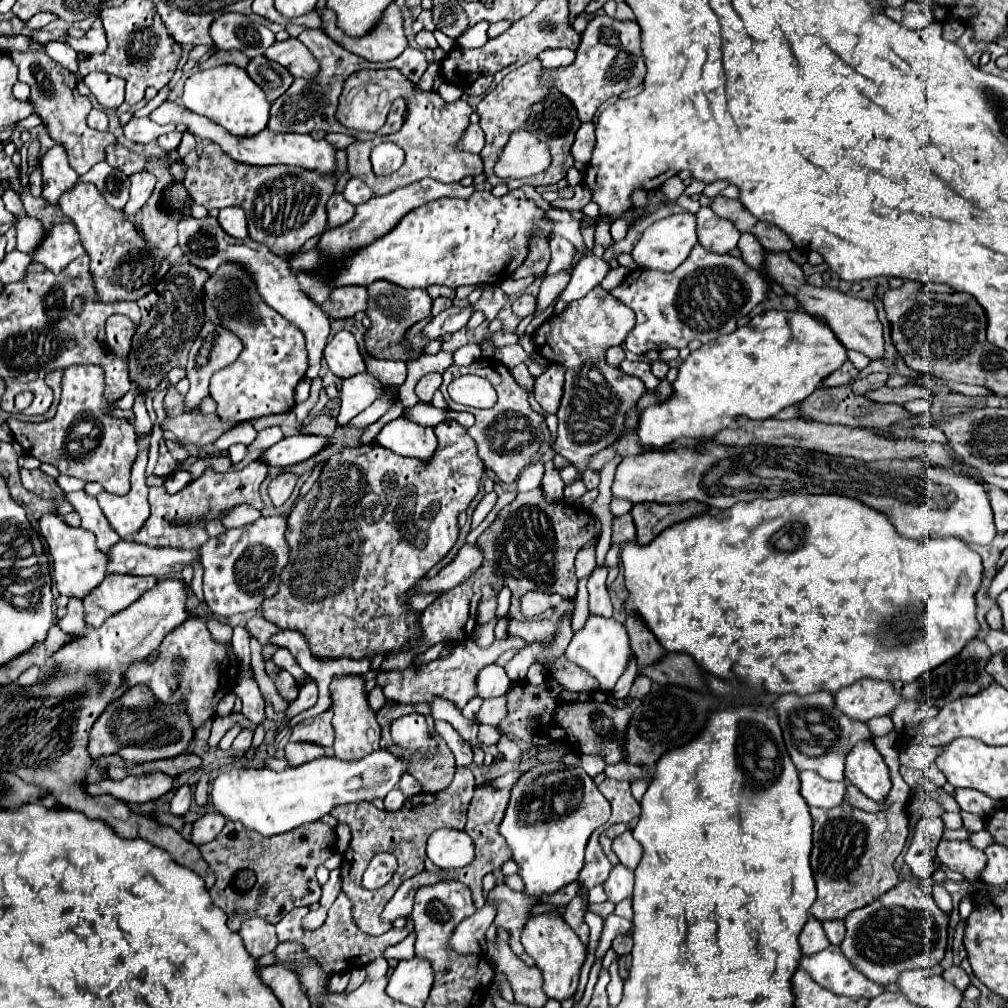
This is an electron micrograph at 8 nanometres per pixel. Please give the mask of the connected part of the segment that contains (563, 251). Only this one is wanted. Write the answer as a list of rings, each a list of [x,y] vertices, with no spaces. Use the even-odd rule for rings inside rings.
[[[552,236],[550,250],[552,250],[552,260],[548,264],[546,276],[554,276],[558,272],[572,274],[574,272],[574,254],[576,254],[574,246],[562,236]]]

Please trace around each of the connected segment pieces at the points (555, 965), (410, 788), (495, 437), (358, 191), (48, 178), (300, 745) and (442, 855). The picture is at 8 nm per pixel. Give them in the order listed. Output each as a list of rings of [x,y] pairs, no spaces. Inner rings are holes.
[[[552,910],[552,912],[532,916],[522,930],[522,946],[526,948],[526,952],[534,958],[536,966],[540,968],[542,978],[544,978],[544,992],[550,998],[556,998],[562,1002],[576,992],[580,968],[586,958],[586,948],[576,936],[576,932],[572,932],[568,922],[558,912]]]
[[[404,774],[404,776],[400,778],[398,788],[400,788],[400,792],[404,792],[404,796],[414,796],[414,794],[420,794],[420,792],[422,792],[420,784],[418,784],[416,778],[410,776],[410,774]]]
[[[480,358],[470,366],[450,366],[442,378],[444,380],[442,380],[440,392],[444,394],[448,408],[450,410],[468,410],[474,414],[476,422],[472,428],[468,428],[468,434],[474,438],[474,442],[478,446],[480,460],[484,462],[484,466],[488,470],[492,470],[498,476],[500,482],[514,482],[526,466],[536,464],[542,458],[542,454],[552,448],[552,432],[546,426],[546,418],[542,414],[538,414],[536,410],[532,410],[532,406],[528,402],[528,392],[514,380],[510,370],[504,364],[500,364],[498,360]],[[464,374],[476,374],[476,376],[484,376],[486,380],[490,380],[490,384],[498,392],[498,402],[488,410],[478,410],[478,408],[468,408],[468,406],[448,400],[446,386],[456,376],[464,376]]]
[[[350,178],[350,180],[346,182],[342,194],[344,194],[344,198],[346,198],[350,204],[354,204],[354,206],[358,206],[358,204],[362,204],[362,202],[366,202],[366,200],[372,198],[372,190],[370,190],[362,180],[358,180],[358,178]]]
[[[52,146],[46,154],[40,156],[40,170],[44,180],[42,196],[50,204],[58,204],[60,194],[70,190],[78,180],[78,174],[72,172],[68,158],[64,156],[64,148],[60,146]]]
[[[288,742],[284,752],[286,752],[286,758],[292,766],[300,766],[304,762],[316,760],[326,754],[324,748],[320,748],[320,744],[304,744],[304,742]]]
[[[440,828],[428,838],[426,854],[440,868],[462,868],[474,858],[474,844],[464,830]]]

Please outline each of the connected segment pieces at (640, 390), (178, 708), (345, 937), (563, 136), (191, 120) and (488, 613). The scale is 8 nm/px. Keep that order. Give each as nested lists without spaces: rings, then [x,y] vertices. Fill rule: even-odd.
[[[604,288],[590,290],[584,298],[574,300],[562,314],[548,318],[534,338],[546,336],[546,342],[536,346],[546,360],[566,364],[564,396],[558,408],[558,438],[554,450],[568,458],[580,472],[586,470],[588,456],[610,446],[624,430],[626,412],[644,396],[646,388],[638,378],[632,378],[620,368],[612,368],[604,360],[605,351],[624,343],[636,324],[634,312],[608,294]]]
[[[138,684],[136,688],[128,688],[120,698],[112,700],[104,712],[98,716],[98,720],[92,726],[90,742],[88,742],[88,754],[92,760],[102,756],[120,756],[126,762],[150,762],[150,760],[162,760],[162,758],[174,758],[188,750],[190,742],[194,738],[192,722],[188,720],[186,704],[184,700],[180,704],[158,704],[152,696],[150,688],[144,688],[144,684]]]
[[[342,892],[338,896],[338,900],[334,902],[334,906],[328,910],[326,922],[318,930],[312,930],[312,932],[302,930],[302,926],[300,926],[300,918],[303,918],[308,913],[309,907],[292,908],[292,912],[288,912],[276,924],[278,938],[280,940],[296,940],[296,942],[300,942],[306,948],[306,952],[324,966],[324,970],[328,972],[328,976],[332,976],[332,974],[338,974],[338,972],[350,972],[354,968],[362,968],[362,966],[370,964],[372,960],[382,958],[384,950],[388,946],[398,944],[398,942],[402,942],[408,936],[406,930],[390,930],[390,932],[386,932],[382,936],[368,936],[368,934],[360,932],[360,928],[354,924],[352,916],[350,916],[350,908],[352,908],[352,904],[348,902],[348,898]]]
[[[530,60],[528,64],[508,72],[504,76],[504,80],[500,84],[496,84],[494,90],[490,90],[482,102],[478,104],[478,116],[480,116],[480,128],[486,134],[486,146],[482,148],[480,156],[484,160],[484,174],[486,174],[486,182],[490,182],[492,186],[506,182],[508,188],[522,188],[524,184],[532,184],[532,186],[546,186],[546,184],[558,184],[564,176],[566,170],[574,164],[574,158],[570,154],[570,146],[574,142],[574,134],[580,128],[580,120],[576,116],[576,110],[572,106],[572,102],[568,102],[562,94],[558,94],[556,90],[546,90],[538,84],[538,72],[540,72],[542,64],[540,60]],[[522,128],[526,132],[532,132],[538,140],[544,140],[552,152],[552,164],[544,170],[544,174],[532,176],[528,180],[502,180],[500,176],[494,174],[494,164],[500,156],[500,152],[504,150],[504,144],[508,142],[508,136],[516,130]]]
[[[164,100],[156,110],[150,112],[148,116],[156,124],[182,124],[188,132],[192,132],[198,138],[208,138],[210,142],[216,142],[232,160],[242,162],[242,164],[254,164],[254,166],[270,166],[270,164],[290,164],[290,166],[300,166],[306,170],[316,170],[320,174],[334,174],[334,148],[326,140],[314,140],[310,134],[274,134],[270,130],[258,132],[256,136],[232,136],[226,128],[220,128],[220,124],[194,114],[180,104],[172,100]]]
[[[492,588],[494,596],[488,602],[482,602],[478,606],[478,624],[488,624],[494,618],[494,610],[496,610],[496,594],[500,592],[500,588]]]

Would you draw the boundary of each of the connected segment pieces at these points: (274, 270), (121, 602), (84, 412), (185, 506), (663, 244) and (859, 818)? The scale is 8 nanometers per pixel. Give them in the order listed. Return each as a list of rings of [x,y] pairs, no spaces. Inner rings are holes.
[[[188,218],[182,220],[178,224],[178,246],[182,248],[182,252],[188,256],[190,264],[204,268],[206,272],[216,272],[220,268],[220,264],[224,262],[232,262],[232,264],[240,264],[244,268],[244,272],[248,272],[254,282],[256,282],[256,292],[260,292],[260,298],[266,300],[268,306],[272,306],[276,312],[280,312],[288,322],[292,322],[294,326],[298,326],[304,332],[306,338],[306,352],[308,352],[308,370],[306,370],[306,378],[316,378],[318,370],[320,370],[320,358],[322,358],[322,350],[326,346],[326,338],[330,334],[330,320],[328,316],[316,308],[316,304],[300,290],[296,278],[292,276],[292,270],[288,266],[288,262],[282,256],[272,254],[266,246],[246,238],[246,240],[236,240],[232,236],[228,236],[216,218]]]
[[[108,574],[88,596],[84,596],[84,622],[88,626],[102,626],[102,622],[120,610],[134,604],[146,590],[156,584],[152,576]]]
[[[82,364],[82,366],[70,366],[64,370],[64,378],[62,378],[62,398],[58,404],[58,412],[54,418],[44,420],[44,422],[22,422],[16,418],[8,418],[8,426],[12,430],[14,440],[22,446],[22,450],[26,454],[36,456],[40,462],[48,462],[52,466],[56,466],[62,474],[68,476],[76,476],[82,478],[86,482],[102,482],[106,492],[112,494],[126,494],[130,490],[130,468],[136,460],[138,454],[138,446],[136,446],[136,434],[134,434],[134,426],[126,420],[126,418],[116,418],[112,414],[108,414],[106,410],[112,410],[112,404],[104,398],[104,370],[96,364]],[[82,426],[88,426],[86,430],[96,428],[96,436],[88,438],[86,430],[82,430]]]
[[[256,460],[248,464],[242,472],[228,470],[226,474],[216,474],[212,470],[206,470],[198,480],[190,482],[176,494],[168,494],[164,486],[150,486],[150,518],[144,522],[144,528],[140,528],[136,536],[132,536],[132,540],[148,546],[170,546],[182,550],[200,548],[208,540],[208,534],[204,532],[204,522],[218,518],[222,510],[230,510],[238,504],[250,504],[262,510],[262,498],[258,494],[258,488],[266,474],[268,466]]]
[[[680,212],[672,214],[668,218],[662,218],[654,222],[650,228],[644,230],[642,238],[632,250],[632,256],[638,266],[642,268],[652,268],[660,272],[672,272],[678,268],[692,252],[692,248],[698,244],[698,234],[696,234],[696,214],[692,212]]]
[[[890,732],[886,736],[874,738],[874,746],[884,756],[890,770],[892,790],[888,806],[880,812],[864,812],[842,802],[836,808],[822,810],[810,808],[814,820],[814,848],[810,856],[810,866],[814,872],[818,896],[810,908],[810,914],[818,920],[840,920],[852,910],[868,906],[886,890],[898,882],[894,870],[894,860],[902,852],[908,836],[908,814],[906,804],[910,796],[910,786],[898,774],[898,746],[900,734]]]

